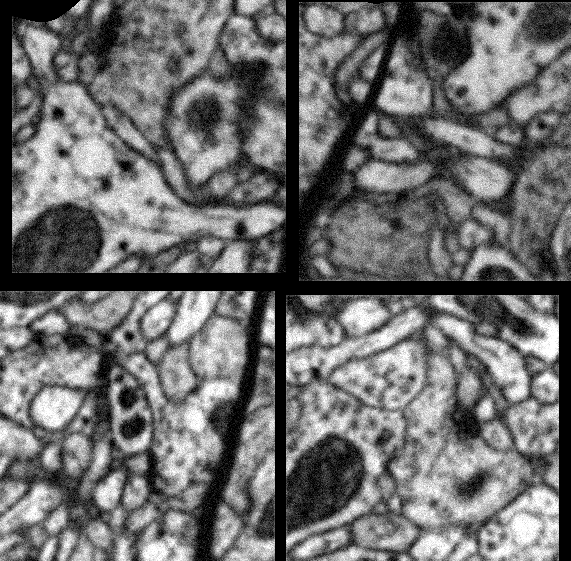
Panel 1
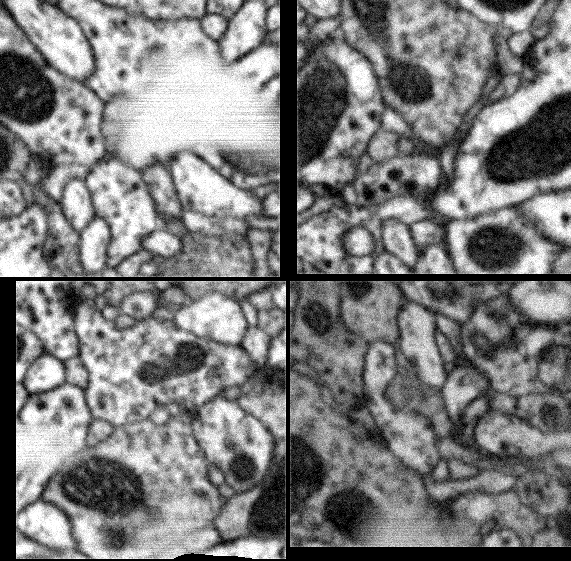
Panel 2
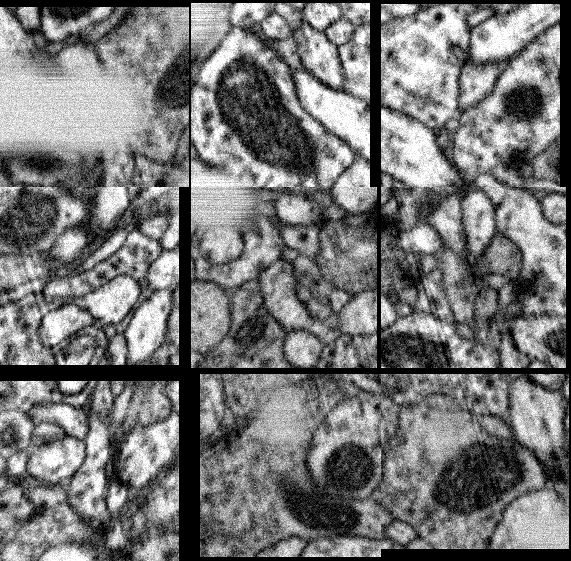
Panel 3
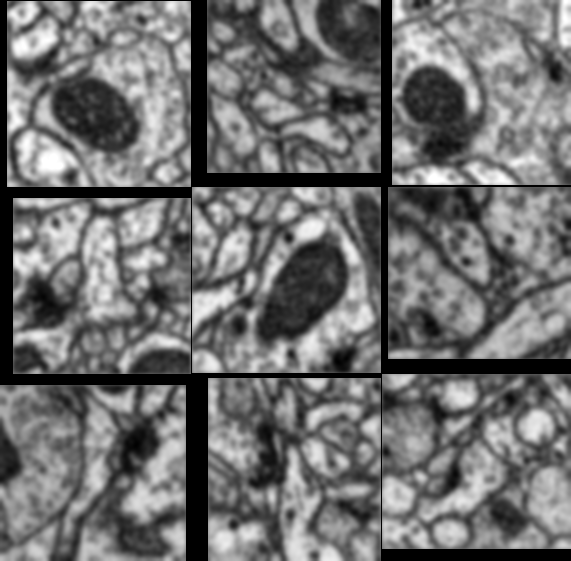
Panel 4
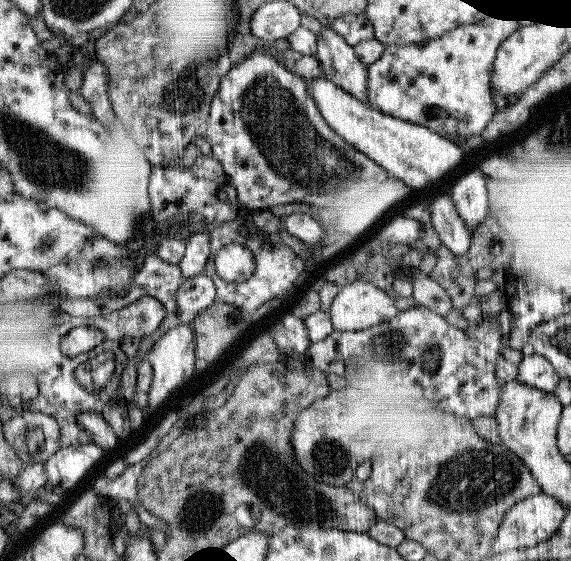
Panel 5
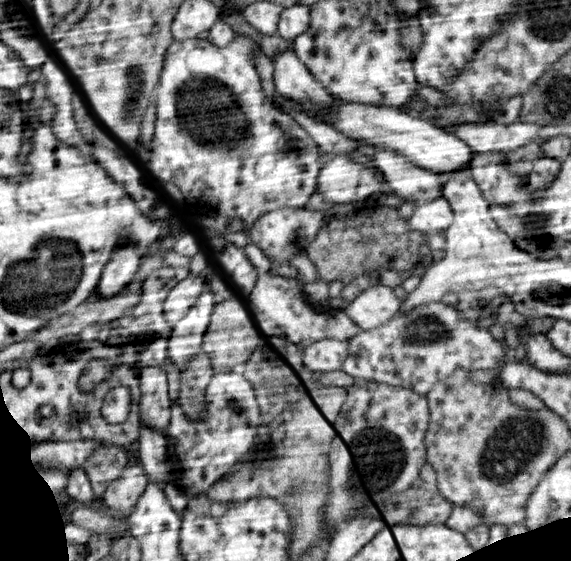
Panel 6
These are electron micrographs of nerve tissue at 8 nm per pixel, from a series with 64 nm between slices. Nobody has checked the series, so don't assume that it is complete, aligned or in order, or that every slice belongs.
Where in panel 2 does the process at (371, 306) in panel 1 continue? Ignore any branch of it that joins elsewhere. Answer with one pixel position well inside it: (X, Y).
(213, 316)

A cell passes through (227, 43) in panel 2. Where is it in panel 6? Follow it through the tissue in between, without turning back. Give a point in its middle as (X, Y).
(293, 80)

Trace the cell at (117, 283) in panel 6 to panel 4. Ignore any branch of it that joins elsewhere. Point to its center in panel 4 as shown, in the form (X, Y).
(100, 435)

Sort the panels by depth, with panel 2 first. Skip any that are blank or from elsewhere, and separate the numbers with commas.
2, 5, 3, 4, 6, 1

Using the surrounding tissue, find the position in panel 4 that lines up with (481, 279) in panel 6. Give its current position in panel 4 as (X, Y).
(97, 328)

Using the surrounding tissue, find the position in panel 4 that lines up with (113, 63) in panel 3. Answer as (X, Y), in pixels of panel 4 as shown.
(70, 441)

